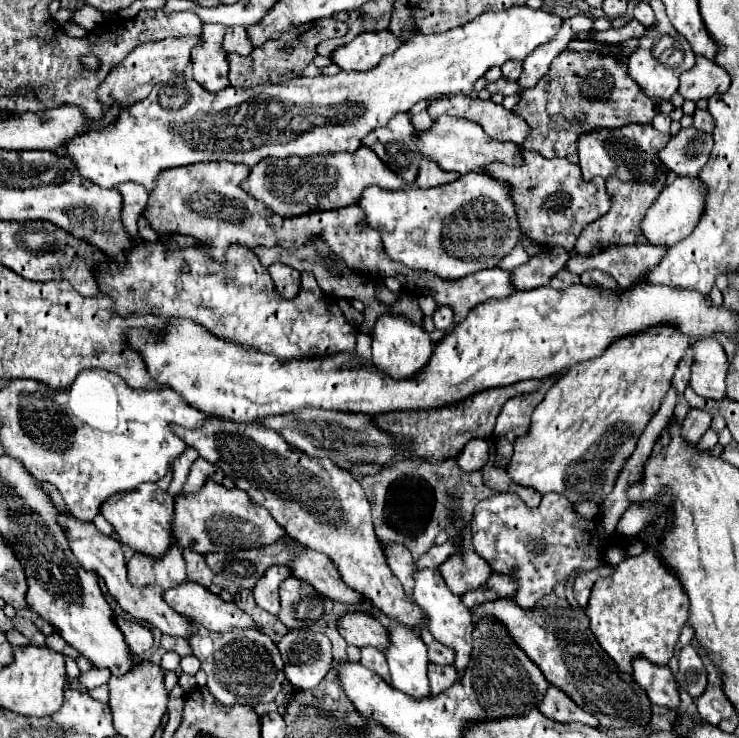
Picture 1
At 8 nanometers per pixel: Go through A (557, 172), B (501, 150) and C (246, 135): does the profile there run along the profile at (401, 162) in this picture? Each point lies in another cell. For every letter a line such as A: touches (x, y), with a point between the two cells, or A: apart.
A: apart
B: touches (417, 144)
C: touches (382, 126)

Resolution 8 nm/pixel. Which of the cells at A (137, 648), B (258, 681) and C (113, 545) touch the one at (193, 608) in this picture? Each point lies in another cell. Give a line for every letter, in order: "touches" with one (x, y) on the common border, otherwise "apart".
A: apart
B: touches (221, 631)
C: touches (171, 607)

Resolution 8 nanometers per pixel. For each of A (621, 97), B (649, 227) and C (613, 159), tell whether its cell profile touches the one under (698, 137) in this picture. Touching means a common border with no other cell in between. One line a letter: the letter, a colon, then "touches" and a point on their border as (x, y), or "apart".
A: apart
B: touches (684, 175)
C: touches (661, 160)

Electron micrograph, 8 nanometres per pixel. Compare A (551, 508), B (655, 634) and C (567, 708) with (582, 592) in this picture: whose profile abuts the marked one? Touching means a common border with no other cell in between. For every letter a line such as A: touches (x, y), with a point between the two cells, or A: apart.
A: touches (591, 569)
B: touches (594, 585)
C: apart

